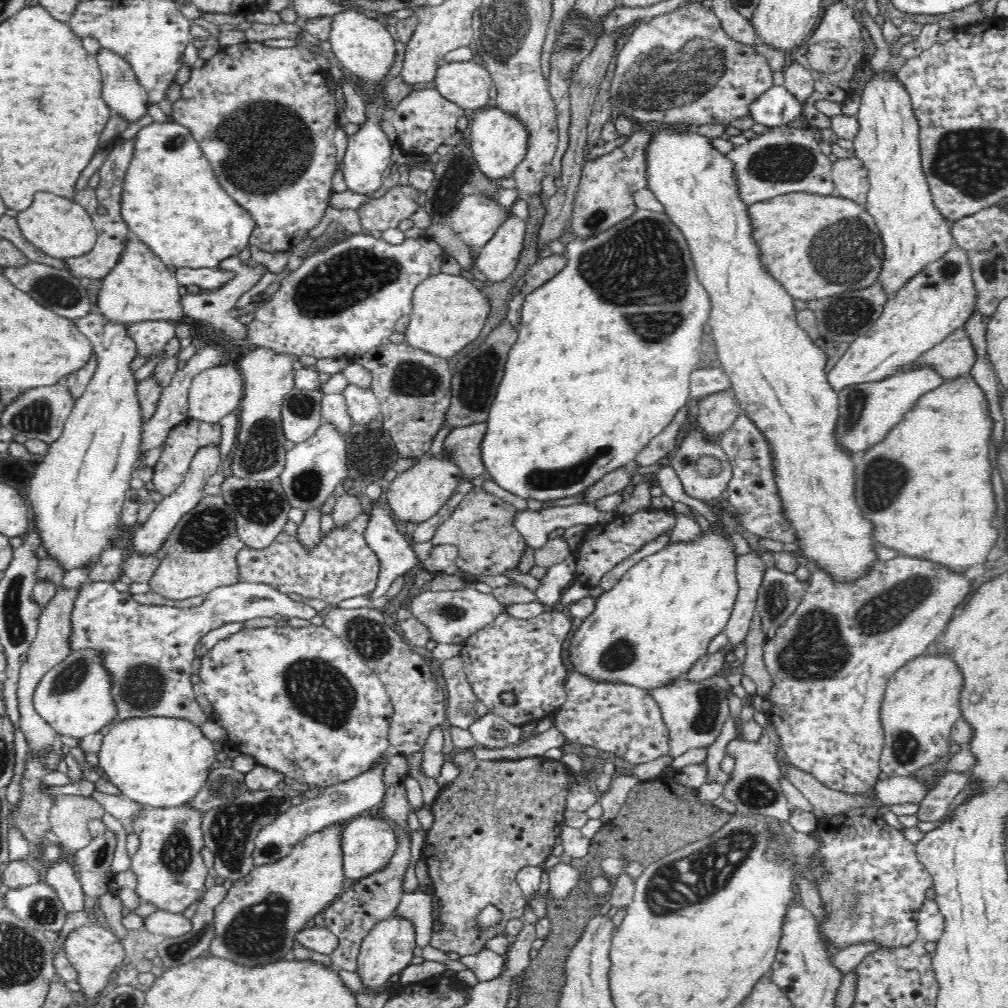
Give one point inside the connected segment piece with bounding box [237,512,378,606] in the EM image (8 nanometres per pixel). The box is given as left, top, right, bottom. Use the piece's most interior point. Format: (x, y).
(340, 566)

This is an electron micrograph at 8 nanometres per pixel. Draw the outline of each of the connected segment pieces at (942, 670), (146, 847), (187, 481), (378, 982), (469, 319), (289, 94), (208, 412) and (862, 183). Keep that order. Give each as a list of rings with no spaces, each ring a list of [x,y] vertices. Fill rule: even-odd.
[[[923,654],[908,661],[885,682],[877,710],[884,746],[880,770],[890,777],[906,776],[950,754],[951,726],[961,718],[957,710],[960,671],[947,656]]]
[[[142,805],[140,812],[133,814],[132,830],[138,835],[140,845],[136,854],[130,856],[129,870],[136,876],[134,894],[138,901],[160,911],[183,914],[202,896],[208,869],[201,855],[204,847],[199,829],[201,814],[185,805],[172,808]]]
[[[204,444],[198,447],[190,462],[190,466],[180,486],[168,496],[165,496],[160,502],[156,503],[154,510],[149,515],[148,520],[142,524],[141,528],[136,532],[133,547],[138,553],[156,553],[160,549],[160,542],[164,542],[164,538],[170,537],[170,532],[174,530],[178,520],[184,513],[187,513],[201,498],[207,494],[204,492],[206,482],[214,474],[220,472],[221,447],[219,444]]]
[[[392,916],[390,919],[375,924],[368,936],[363,939],[353,970],[360,978],[361,990],[368,990],[371,993],[377,991],[388,982],[392,974],[400,973],[406,965],[411,964],[415,948],[414,930],[409,922],[394,919]]]
[[[435,274],[412,289],[410,320],[404,343],[432,356],[449,359],[478,338],[489,313],[489,304],[480,289],[462,275]]]
[[[256,41],[222,47],[210,60],[191,70],[190,79],[181,87],[180,98],[172,102],[170,118],[189,130],[220,188],[250,214],[253,229],[248,244],[264,252],[290,252],[324,216],[336,168],[334,134],[341,122],[336,98],[314,59],[314,49],[303,43],[292,48],[270,48]]]
[[[222,364],[208,367],[195,374],[189,382],[188,396],[186,396],[186,415],[202,423],[219,423],[222,416],[228,412],[238,412],[242,400],[241,376],[237,367]]]
[[[857,156],[838,159],[831,168],[835,194],[864,206],[868,196],[868,175],[863,162]]]

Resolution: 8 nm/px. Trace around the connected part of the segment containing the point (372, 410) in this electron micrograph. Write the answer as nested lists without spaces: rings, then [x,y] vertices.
[[[348,383],[341,394],[353,424],[364,425],[380,417],[379,403],[372,390]]]

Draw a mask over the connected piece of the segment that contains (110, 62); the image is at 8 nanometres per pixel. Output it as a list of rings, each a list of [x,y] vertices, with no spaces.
[[[101,49],[97,55],[100,66],[100,98],[111,113],[127,124],[146,116],[149,100],[145,88],[136,80],[130,65],[124,59]]]

